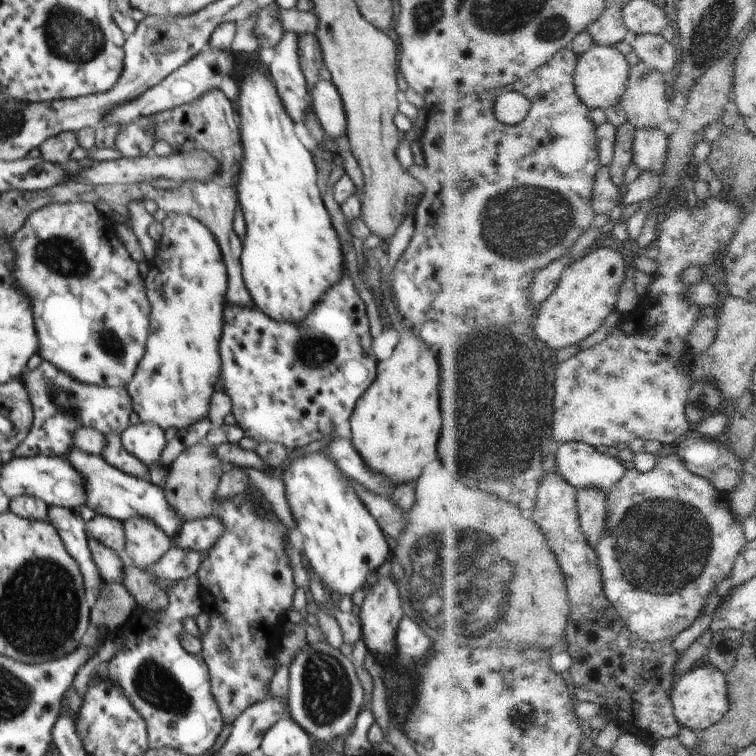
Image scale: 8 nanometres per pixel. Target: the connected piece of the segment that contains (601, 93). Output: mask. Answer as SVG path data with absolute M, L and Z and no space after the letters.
M598 44L587 54L581 56L576 74L577 92L590 109L602 108L608 110L616 104L621 104L624 96L627 95L633 72L633 67L630 65L627 56L618 48Z

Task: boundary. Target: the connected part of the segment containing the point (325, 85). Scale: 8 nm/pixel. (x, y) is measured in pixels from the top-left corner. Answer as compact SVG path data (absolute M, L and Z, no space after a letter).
M320 80L309 90L309 103L326 137L332 139L346 135L347 120L342 98L332 82Z

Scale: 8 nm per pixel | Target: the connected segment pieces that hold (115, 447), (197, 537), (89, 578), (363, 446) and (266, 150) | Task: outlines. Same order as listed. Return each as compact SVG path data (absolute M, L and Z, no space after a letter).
M110 432L110 434L106 434L104 438L106 438L106 446L104 446L104 450L102 450L100 456L102 456L110 466L126 474L148 481L148 467L146 464L142 464L137 458L134 458L132 454L126 452L126 449L121 443L120 432Z
M216 515L181 523L178 534L171 539L172 546L205 554L224 534L224 524Z
M50 506L48 509L49 522L56 528L58 536L62 538L66 552L78 562L80 572L84 576L84 586L90 600L98 597L102 588L102 577L98 567L94 564L84 519L80 516L80 506L76 508L62 508Z
M406 215L402 224L396 230L392 240L385 247L386 258L380 265L381 270L381 291L384 296L383 306L388 311L388 316L392 327L398 331L400 341L393 347L392 356L386 360L377 361L376 378L366 392L358 399L353 413L349 418L353 447L358 452L358 456L364 460L372 472L384 474L394 485L412 483L420 477L424 466L436 458L436 442L440 436L442 428L442 418L440 418L440 396L438 396L438 362L437 356L432 350L419 338L413 327L408 324L401 314L397 311L395 301L390 294L390 278L396 262L402 256L402 253L410 244L414 233L414 218L412 215Z
M256 62L239 80L238 116L244 158L236 184L246 221L241 268L246 288L258 310L276 322L298 324L312 312L322 294L344 272L340 240L317 186L312 154L294 132L270 74Z

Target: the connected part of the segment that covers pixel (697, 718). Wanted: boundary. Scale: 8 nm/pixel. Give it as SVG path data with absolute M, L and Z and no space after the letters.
M712 666L696 667L674 685L671 698L680 724L702 733L719 724L731 712L729 676Z

